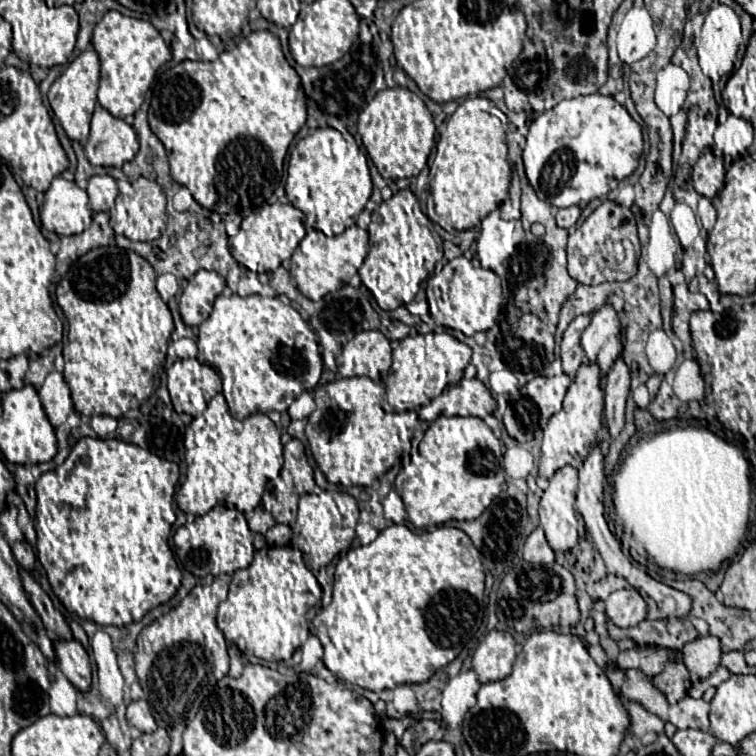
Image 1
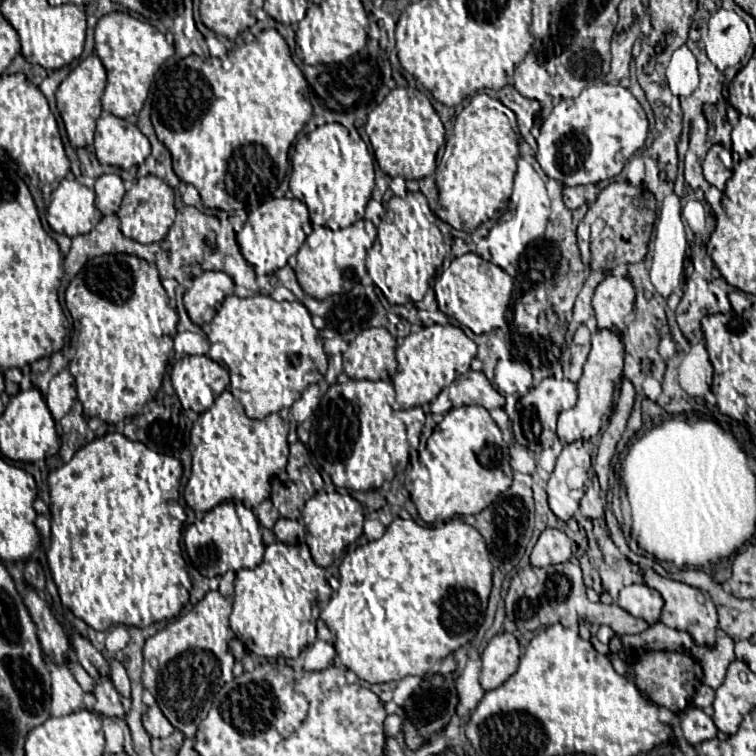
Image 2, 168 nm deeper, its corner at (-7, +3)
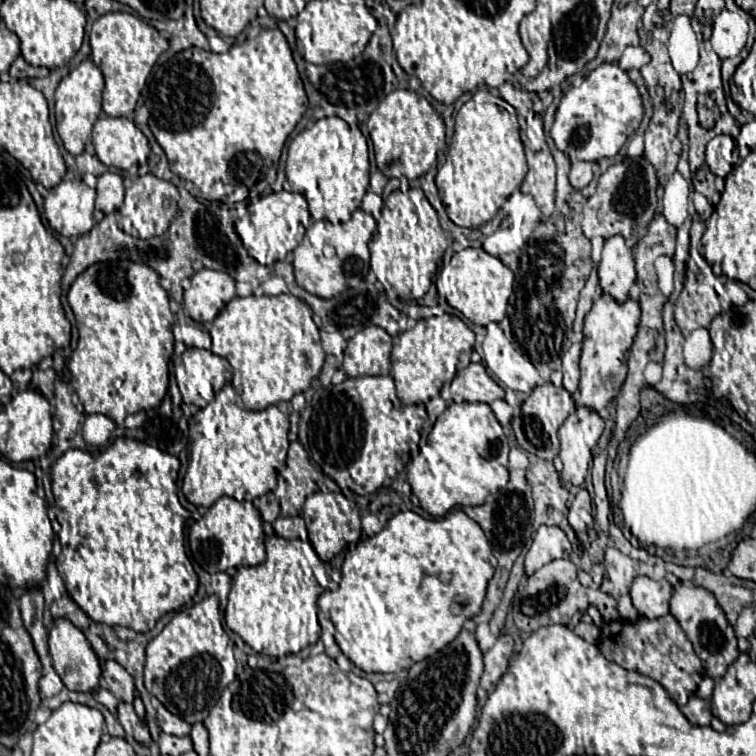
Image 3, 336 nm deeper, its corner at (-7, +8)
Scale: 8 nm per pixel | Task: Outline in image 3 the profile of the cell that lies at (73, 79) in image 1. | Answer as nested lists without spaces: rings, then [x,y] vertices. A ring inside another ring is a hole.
[[[82,61],[76,69],[70,71],[68,77],[64,77],[56,89],[56,131],[62,139],[62,145],[68,153],[72,153],[74,157],[80,155],[82,151],[86,151],[86,145],[90,143],[90,133],[92,133],[92,125],[96,123],[96,119],[102,113],[102,91],[104,91],[104,79],[102,79],[102,71],[90,61]]]

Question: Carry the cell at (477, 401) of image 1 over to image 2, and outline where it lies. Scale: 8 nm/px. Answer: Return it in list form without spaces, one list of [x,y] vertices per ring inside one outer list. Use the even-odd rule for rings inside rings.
[[[466,372],[462,378],[456,378],[448,388],[445,388],[430,405],[430,411],[443,414],[451,408],[478,404],[486,410],[504,406],[504,396],[492,388],[488,378],[482,372]]]

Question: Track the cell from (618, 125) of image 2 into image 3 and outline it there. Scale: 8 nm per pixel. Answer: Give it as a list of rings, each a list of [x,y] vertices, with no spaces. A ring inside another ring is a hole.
[[[602,63],[590,71],[580,85],[566,91],[556,109],[550,133],[556,147],[562,149],[572,163],[600,161],[602,157],[614,157],[620,151],[630,133],[642,121],[642,115],[640,93],[626,71],[622,71],[618,63]]]

